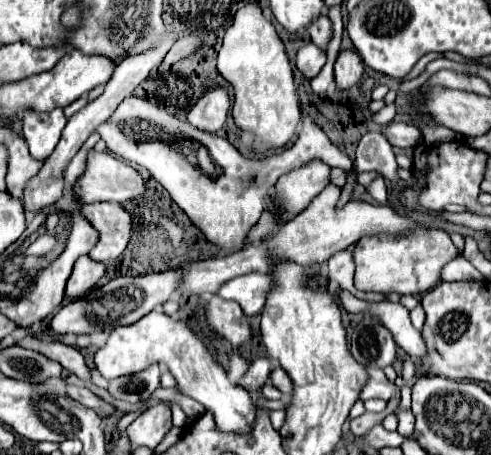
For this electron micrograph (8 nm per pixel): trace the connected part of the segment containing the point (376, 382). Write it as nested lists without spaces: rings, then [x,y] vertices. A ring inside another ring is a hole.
[[[367,367],[367,375],[369,375],[369,379],[367,379],[365,387],[361,389],[361,399],[363,399],[363,401],[373,399],[373,397],[379,397],[379,399],[389,401],[389,399],[395,395],[397,387],[395,387],[395,383],[391,383],[391,381],[385,377],[383,369]]]

